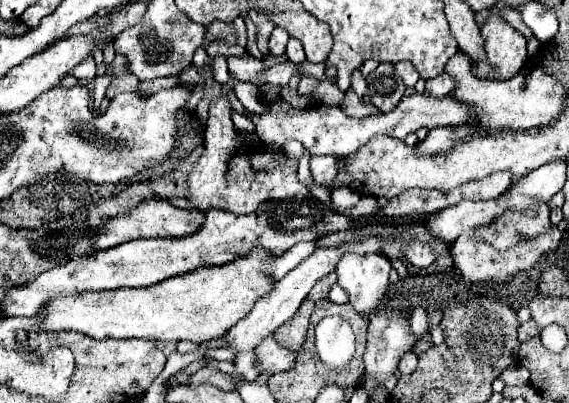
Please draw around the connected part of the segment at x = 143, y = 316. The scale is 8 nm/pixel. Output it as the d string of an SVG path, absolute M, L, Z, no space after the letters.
M253 250L253 254L245 258L237 258L235 262L229 262L227 266L205 266L199 270L193 270L189 274L167 278L165 282L159 282L149 288L119 288L119 290L107 290L107 292L87 292L87 294L67 294L61 298L51 298L45 302L43 318L39 322L39 328L45 332L57 332L57 330L73 330L87 334L95 340L101 338L147 338L147 340L191 340L195 344L221 338L229 326L235 326L253 304L269 294L273 288L273 276L267 276L261 268L267 258L273 258L265 250Z

